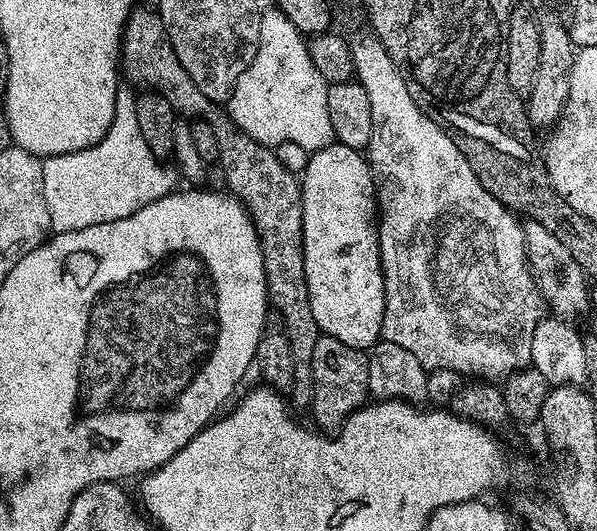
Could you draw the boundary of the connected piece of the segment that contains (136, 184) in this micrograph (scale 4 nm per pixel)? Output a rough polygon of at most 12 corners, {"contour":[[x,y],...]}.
{"contour":[[118,86],[99,142],[42,162],[54,232],[131,217],[178,186]]}

